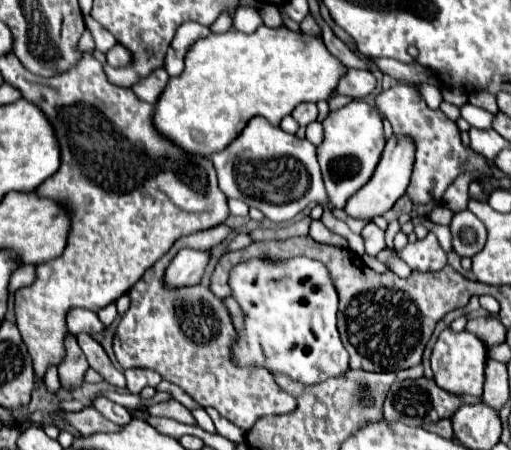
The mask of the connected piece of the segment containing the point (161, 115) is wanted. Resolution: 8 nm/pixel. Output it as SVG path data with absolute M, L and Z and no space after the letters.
M261 25L255 33L243 33L237 29L229 29L221 35L211 33L203 39L197 39L189 47L183 73L167 81L163 93L155 103L151 121L165 139L175 143L185 153L211 157L213 153L223 151L243 131L251 117L261 115L267 117L273 125L279 125L279 121L285 115L291 115L299 103L317 103L321 99L327 99L329 93L337 87L343 73L345 67L327 51L323 39L305 33L293 33L287 27L271 29L267 25Z

